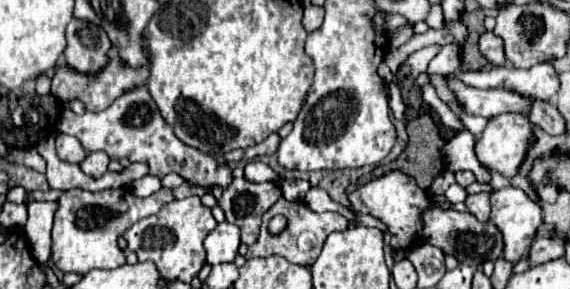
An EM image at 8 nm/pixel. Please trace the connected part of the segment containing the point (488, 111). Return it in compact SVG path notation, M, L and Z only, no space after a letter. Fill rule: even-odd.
M449 77L447 81L449 81L449 87L455 91L457 99L463 103L465 111L473 115L495 117L495 115L509 113L509 111L529 115L531 105L535 101L513 91L479 91L479 89L459 83L455 77Z

